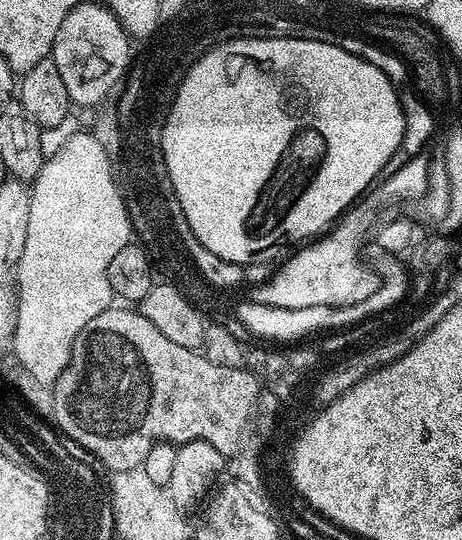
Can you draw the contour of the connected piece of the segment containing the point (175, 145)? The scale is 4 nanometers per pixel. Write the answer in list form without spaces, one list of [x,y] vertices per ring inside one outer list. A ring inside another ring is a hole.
[[[285,39],[283,42],[270,43],[232,43],[219,47],[213,54],[206,56],[193,75],[186,80],[182,93],[178,97],[178,106],[170,115],[170,123],[166,129],[166,153],[173,172],[174,183],[182,198],[184,217],[188,219],[192,232],[200,239],[200,244],[212,250],[217,256],[230,262],[241,259],[254,259],[260,253],[277,248],[281,239],[290,243],[305,244],[312,240],[312,232],[318,231],[342,203],[348,202],[353,195],[358,195],[358,187],[386,163],[386,155],[398,147],[404,137],[406,118],[402,112],[402,100],[399,88],[376,65],[356,57],[346,51],[345,46],[337,47],[325,39]]]

